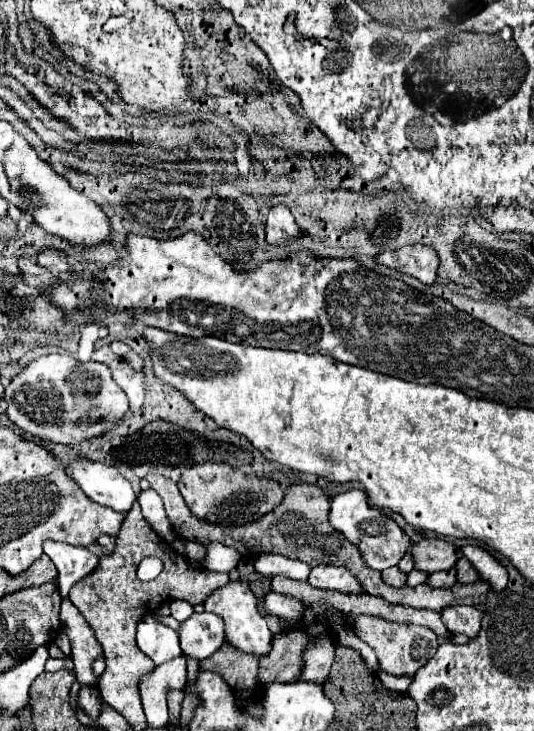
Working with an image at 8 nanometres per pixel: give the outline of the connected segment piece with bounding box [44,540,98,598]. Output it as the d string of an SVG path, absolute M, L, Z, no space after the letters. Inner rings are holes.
M48 540L44 552L58 568L58 590L62 598L68 598L72 586L98 568L98 558L86 548L70 548L70 544Z

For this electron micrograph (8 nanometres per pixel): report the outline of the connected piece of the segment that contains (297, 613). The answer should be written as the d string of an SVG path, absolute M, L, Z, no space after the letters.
M268 592L262 600L262 606L270 616L278 616L286 622L296 622L302 616L302 604L298 600L292 600L290 596L282 596L276 592Z

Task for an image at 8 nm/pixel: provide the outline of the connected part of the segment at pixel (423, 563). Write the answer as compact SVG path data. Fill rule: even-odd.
M440 538L420 540L418 544L412 546L410 554L414 558L414 568L426 574L432 574L438 570L450 570L458 560L456 548L450 542L444 542Z

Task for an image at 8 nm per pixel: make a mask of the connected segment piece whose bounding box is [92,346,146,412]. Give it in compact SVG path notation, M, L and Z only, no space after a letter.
M102 346L92 354L92 360L104 362L112 370L112 378L126 392L130 400L130 412L138 412L142 408L146 396L146 376L142 370L134 370L124 358L116 356L110 346Z

